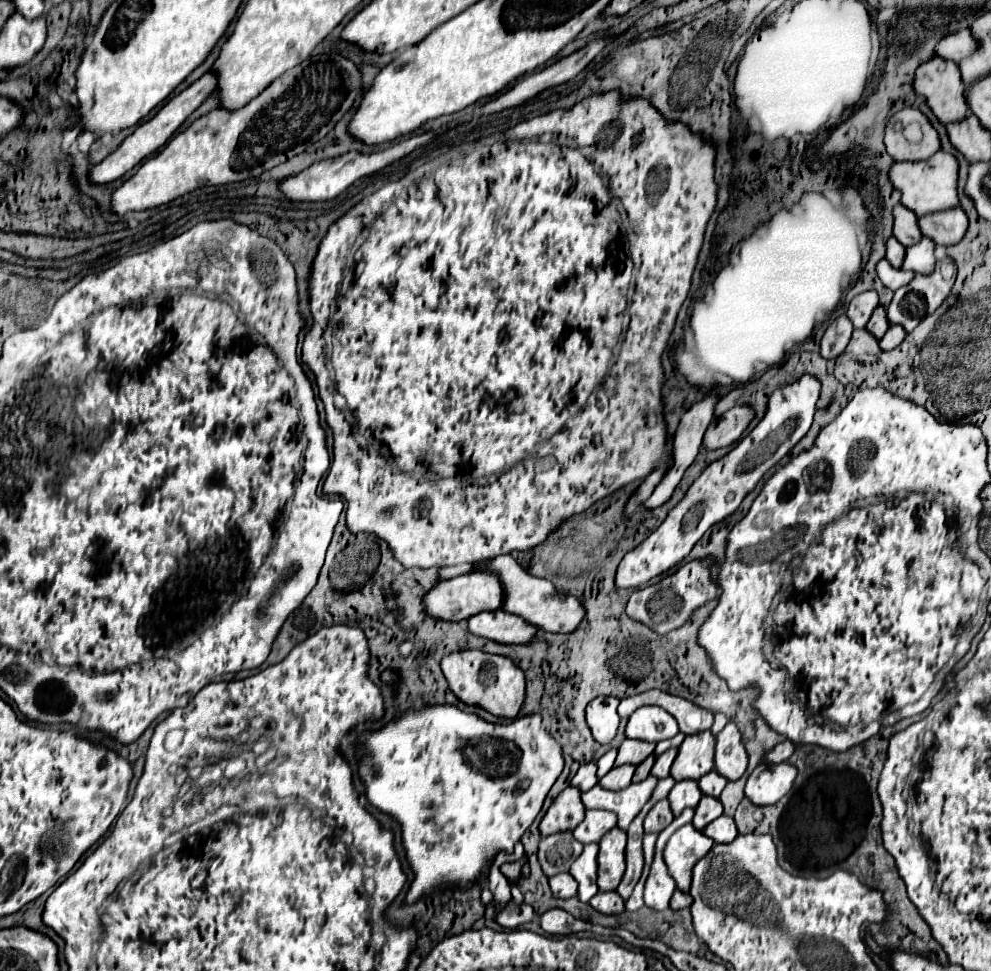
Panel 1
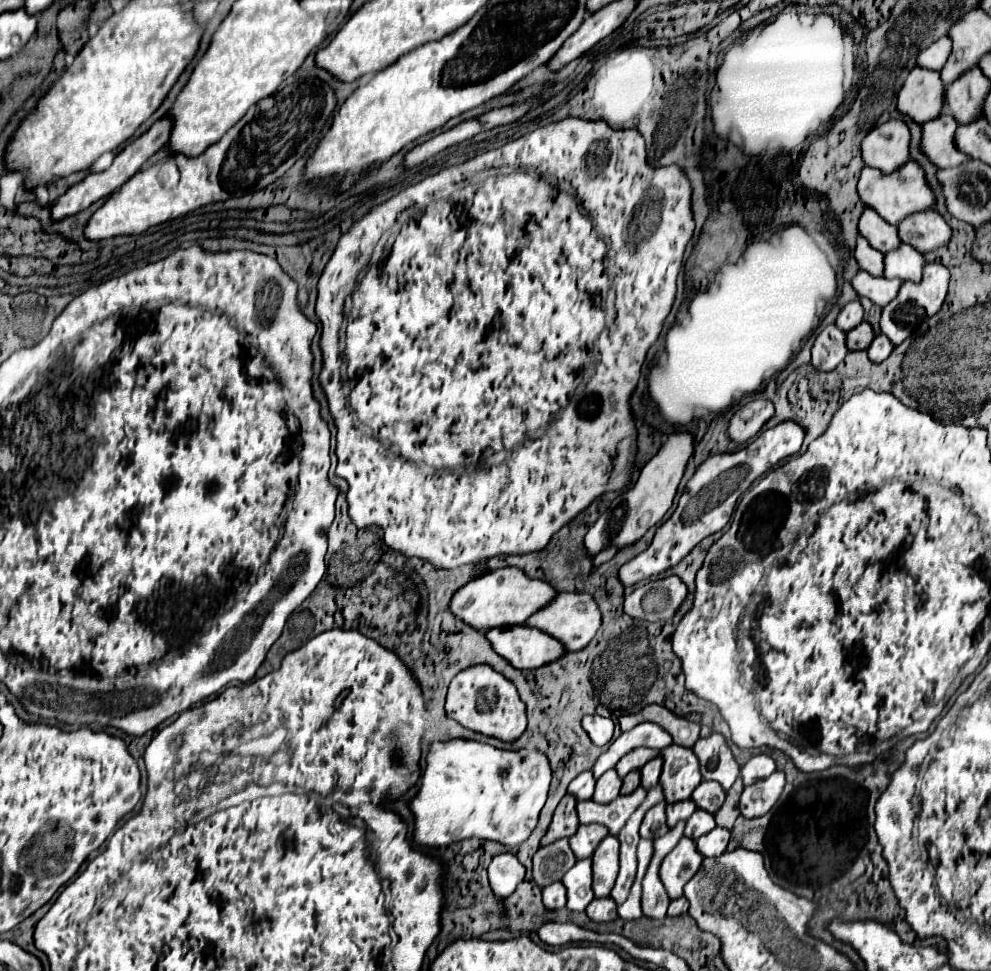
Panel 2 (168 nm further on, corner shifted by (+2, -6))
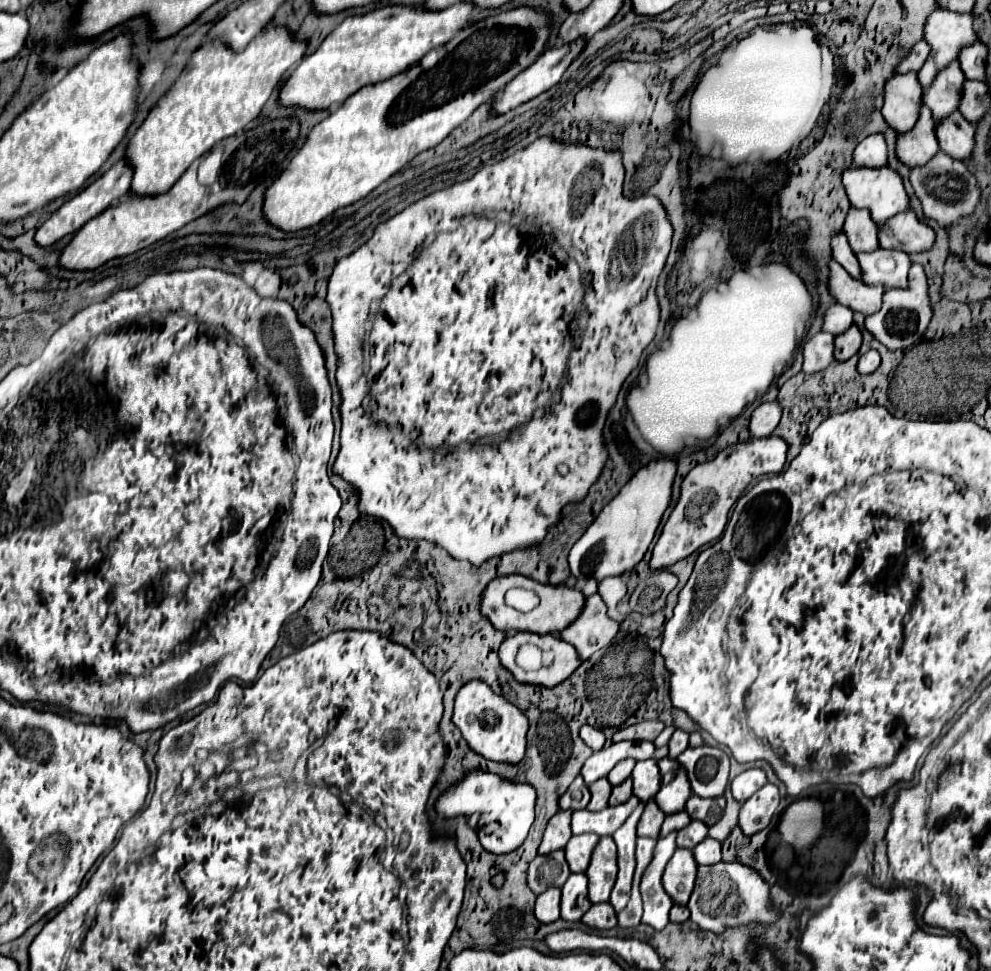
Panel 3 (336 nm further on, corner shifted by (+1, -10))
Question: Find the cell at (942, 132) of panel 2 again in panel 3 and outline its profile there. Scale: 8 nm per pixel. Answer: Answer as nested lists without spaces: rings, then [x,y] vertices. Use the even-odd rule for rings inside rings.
[[[922,107],[922,115],[914,129],[898,137],[898,159],[908,167],[924,167],[938,153],[938,149],[936,121],[932,119],[932,111]]]

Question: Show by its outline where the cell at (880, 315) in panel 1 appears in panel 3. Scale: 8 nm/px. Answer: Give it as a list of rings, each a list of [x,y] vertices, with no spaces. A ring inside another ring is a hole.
[[[852,325],[850,331],[836,337],[834,345],[836,345],[834,347],[834,357],[838,361],[846,361],[846,359],[850,359],[852,355],[858,353],[858,349],[862,345],[862,331],[858,329],[858,325]]]

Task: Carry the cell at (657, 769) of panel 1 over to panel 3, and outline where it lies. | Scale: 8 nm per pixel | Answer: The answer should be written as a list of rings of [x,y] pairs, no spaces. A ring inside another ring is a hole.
[[[646,759],[646,761],[638,761],[634,771],[632,771],[632,781],[634,781],[634,795],[640,801],[648,801],[658,793],[660,787],[660,771],[654,759]]]

